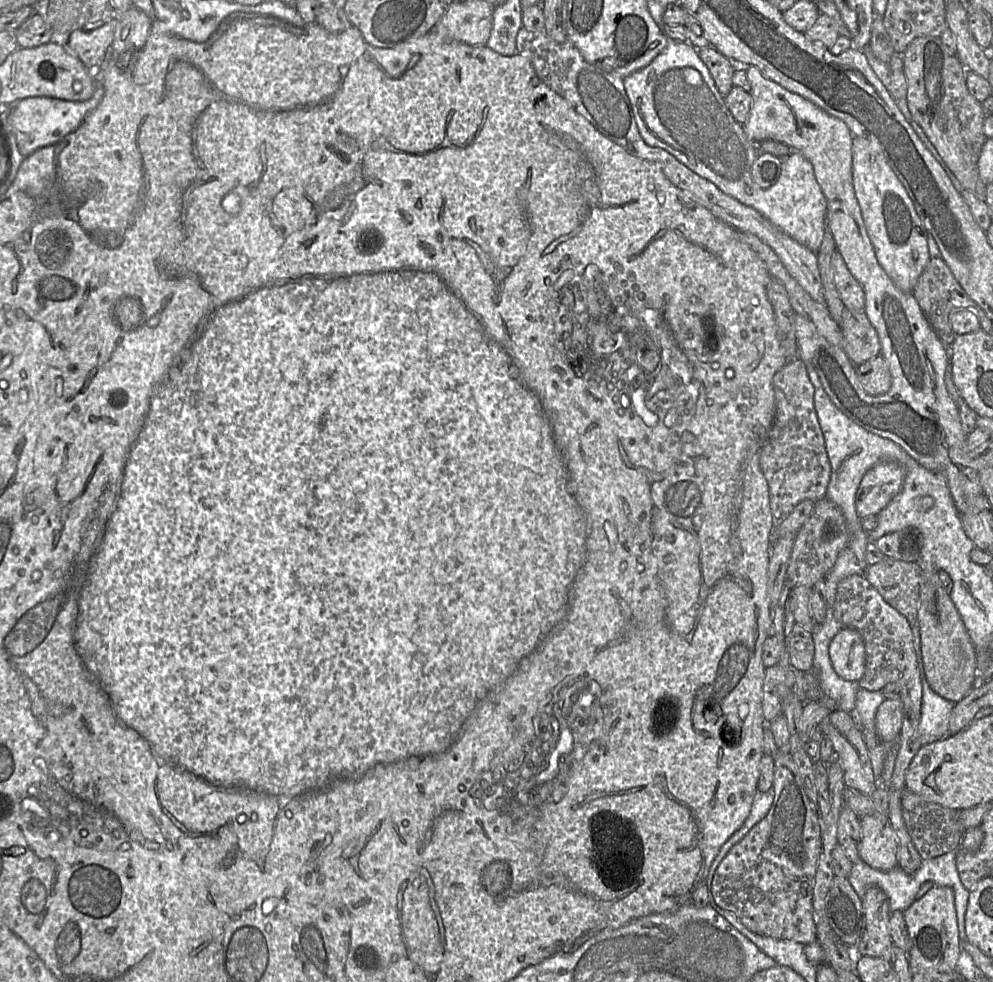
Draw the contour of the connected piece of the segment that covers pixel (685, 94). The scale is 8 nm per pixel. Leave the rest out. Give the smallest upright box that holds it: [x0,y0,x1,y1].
[623,40,827,253]

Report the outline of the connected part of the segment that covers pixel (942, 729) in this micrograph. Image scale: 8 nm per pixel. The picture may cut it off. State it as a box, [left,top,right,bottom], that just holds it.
[911,624,955,746]

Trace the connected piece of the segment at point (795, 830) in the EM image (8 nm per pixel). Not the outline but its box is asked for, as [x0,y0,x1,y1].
[711,751,821,945]

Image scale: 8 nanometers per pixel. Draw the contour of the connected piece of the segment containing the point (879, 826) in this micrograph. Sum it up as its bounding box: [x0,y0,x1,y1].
[858,814,897,871]

